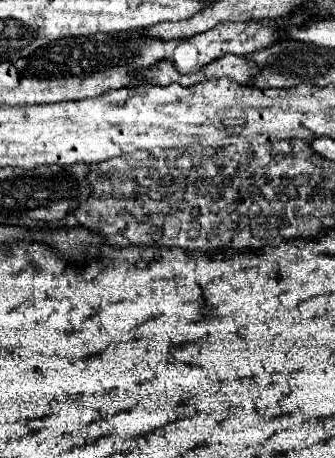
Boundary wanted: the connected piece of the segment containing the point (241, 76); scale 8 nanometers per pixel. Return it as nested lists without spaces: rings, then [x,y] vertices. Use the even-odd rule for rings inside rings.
[[[223,55],[221,59],[207,65],[207,73],[209,73],[209,77],[229,77],[231,81],[237,81],[237,83],[249,83],[251,73],[255,73],[255,69],[251,69],[251,65],[247,65],[245,57]],[[213,67],[215,67],[215,75],[213,75]]]

